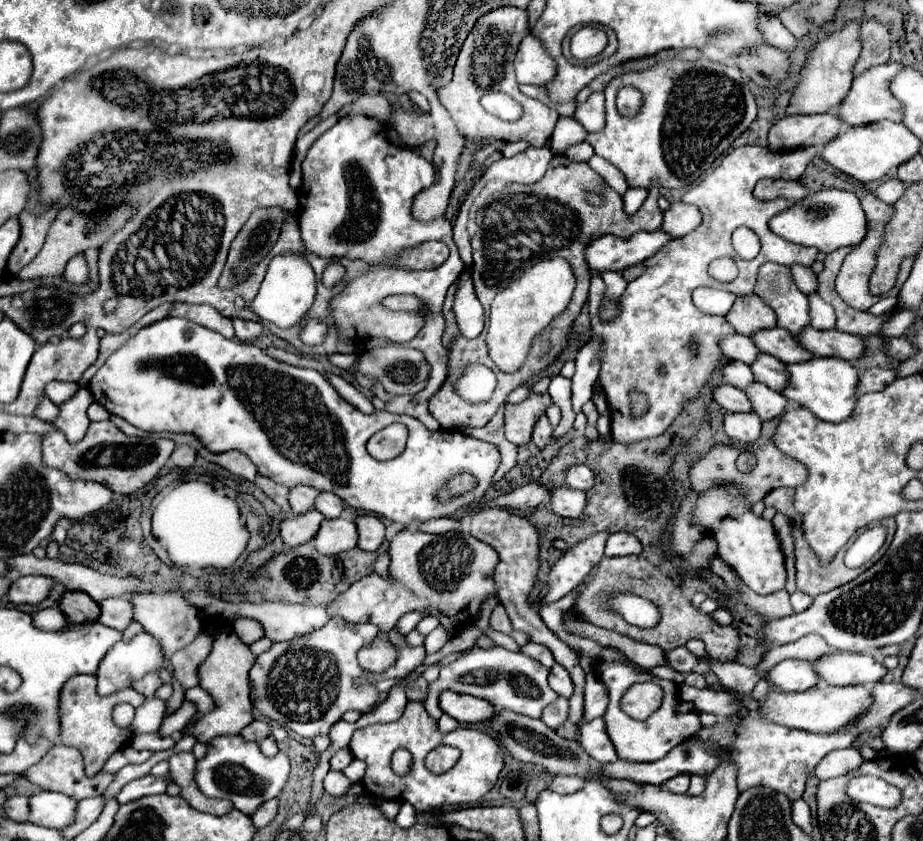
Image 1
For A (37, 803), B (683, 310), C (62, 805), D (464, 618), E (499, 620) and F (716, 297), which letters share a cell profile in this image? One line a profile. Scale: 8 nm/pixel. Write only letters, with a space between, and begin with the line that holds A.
A C
B
D
E
F

